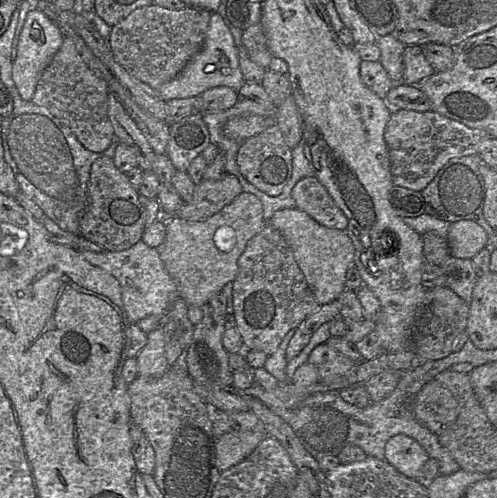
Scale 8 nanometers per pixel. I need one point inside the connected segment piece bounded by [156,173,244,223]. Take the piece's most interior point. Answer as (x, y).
(210, 196)

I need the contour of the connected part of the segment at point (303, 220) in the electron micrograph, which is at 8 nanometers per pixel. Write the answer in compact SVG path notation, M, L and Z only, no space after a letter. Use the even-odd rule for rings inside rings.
M297 208L278 210L268 222L279 230L291 247L316 301L323 305L337 300L346 289L346 273L354 264L355 257L353 242L346 231L322 226L309 214Z

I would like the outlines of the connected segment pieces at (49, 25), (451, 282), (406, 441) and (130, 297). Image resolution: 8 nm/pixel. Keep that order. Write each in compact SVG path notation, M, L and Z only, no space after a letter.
M40 9L29 11L20 34L17 56L12 64L12 78L23 100L32 101L37 84L52 58L60 49L63 38L63 32L59 26L43 11Z
M450 256L440 267L446 278L446 286L470 305L478 279L472 259Z
M405 434L391 437L385 445L385 461L405 476L423 482L423 466L429 456L413 438Z
M138 241L129 249L122 251L80 251L90 264L112 274L121 287L121 297L130 324L135 324L150 315L163 316L174 300L180 296L178 287L167 273L160 258L159 250Z

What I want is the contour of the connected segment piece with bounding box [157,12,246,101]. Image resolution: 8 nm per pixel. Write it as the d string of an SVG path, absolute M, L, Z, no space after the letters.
M211 14L203 48L186 64L181 72L172 80L162 84L158 95L164 100L189 98L201 95L204 91L226 86L236 92L246 83L239 67L238 49L234 43L230 28L224 23L220 14Z

